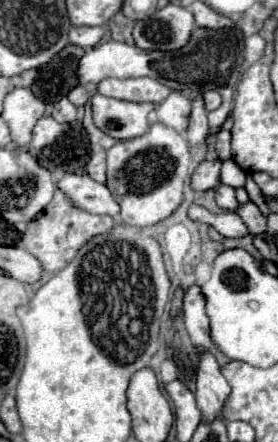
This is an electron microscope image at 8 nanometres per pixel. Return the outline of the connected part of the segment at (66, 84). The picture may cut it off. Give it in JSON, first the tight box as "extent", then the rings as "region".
{"extent":[32,44,84,102],"region":[[[68,44],[48,66],[40,70],[38,80],[32,84],[32,90],[36,96],[40,96],[44,102],[58,102],[62,96],[66,96],[76,84],[76,64],[84,50],[80,46]]]}

